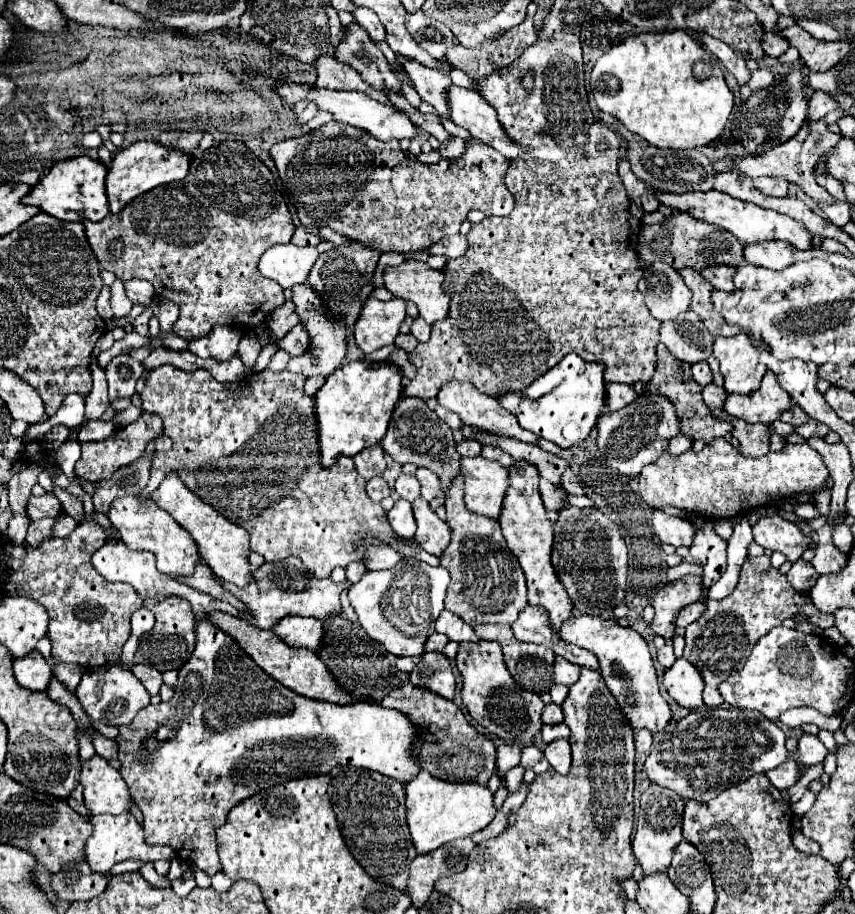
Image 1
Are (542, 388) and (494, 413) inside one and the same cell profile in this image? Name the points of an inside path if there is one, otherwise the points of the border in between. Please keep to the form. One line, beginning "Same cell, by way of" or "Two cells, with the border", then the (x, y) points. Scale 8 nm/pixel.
Two cells, with the border (497, 397), (501, 405), (517, 417), (519, 425), (523, 429), (536, 433), (542, 438)

